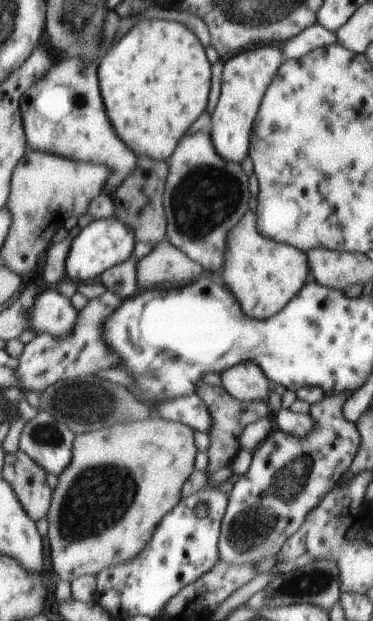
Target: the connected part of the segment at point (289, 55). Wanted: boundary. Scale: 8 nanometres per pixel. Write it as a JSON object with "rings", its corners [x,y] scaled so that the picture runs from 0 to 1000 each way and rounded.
{"rings":[[[847,37],[764,68],[756,85],[761,95],[802,95],[850,77],[885,74],[895,69],[903,69],[901,55]]]}

